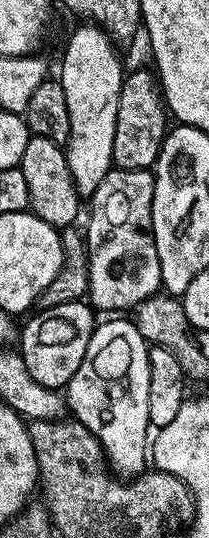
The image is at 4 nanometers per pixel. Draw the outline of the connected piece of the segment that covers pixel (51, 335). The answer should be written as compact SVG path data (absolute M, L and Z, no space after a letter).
M80 300L39 310L27 320L24 326L22 323L17 349L23 355L25 368L29 368L29 376L33 376L37 384L58 392L64 389L62 386L70 387L73 372L81 368L81 360L85 360L85 348L89 348L89 340L95 331L96 311L86 301Z

